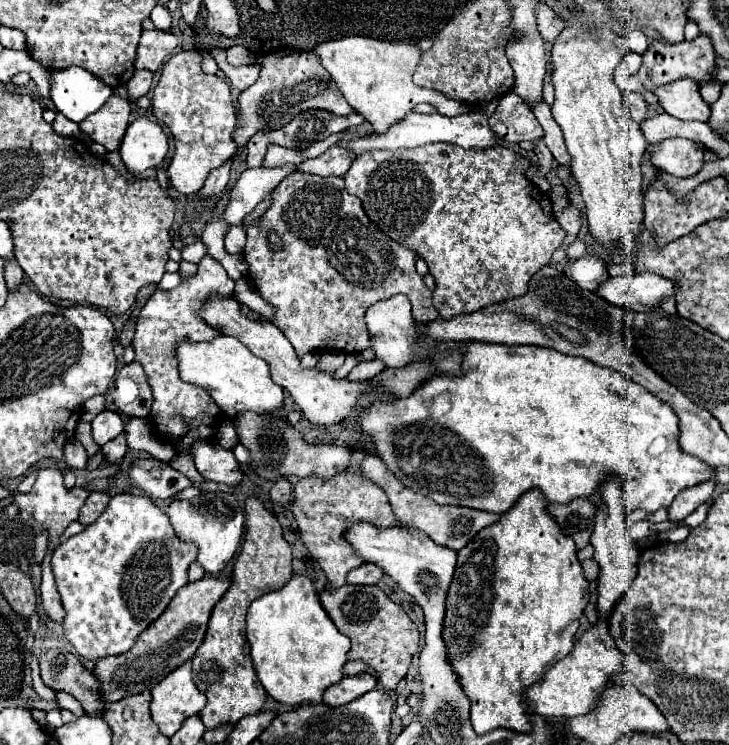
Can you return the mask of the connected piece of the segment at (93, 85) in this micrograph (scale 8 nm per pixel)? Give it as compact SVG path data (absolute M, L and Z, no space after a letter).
M79 66L51 72L49 96L55 104L55 110L77 124L89 114L97 112L111 92L113 90L109 86Z

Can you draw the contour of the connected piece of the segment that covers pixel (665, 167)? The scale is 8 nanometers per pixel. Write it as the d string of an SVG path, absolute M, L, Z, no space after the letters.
M669 138L657 144L647 144L649 162L663 172L669 172L677 178L689 178L697 174L703 166L705 148L699 142Z

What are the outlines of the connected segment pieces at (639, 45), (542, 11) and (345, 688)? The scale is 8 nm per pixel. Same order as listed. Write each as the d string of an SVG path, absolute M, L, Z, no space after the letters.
M637 30L637 32L629 32L627 34L627 48L629 50L633 50L633 52L637 52L637 54L643 54L645 50L647 50L647 38L645 38L645 34L641 32L641 30Z
M537 4L537 10L535 10L535 16L537 16L537 26L539 26L539 32L541 32L541 38L547 42L547 44L553 44L561 30L565 28L565 22L563 18L559 18L547 4Z
M363 672L363 674L357 674L357 676L345 676L341 682L331 686L323 694L323 702L327 706L343 706L343 704L357 700L359 696L373 690L375 686L377 686L377 680L369 672Z

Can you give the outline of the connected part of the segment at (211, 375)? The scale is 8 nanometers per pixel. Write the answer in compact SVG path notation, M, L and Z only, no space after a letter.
M215 336L211 340L193 342L189 338L179 338L175 342L175 358L179 364L179 378L183 382L201 386L223 414L229 418L241 410L253 412L275 412L283 406L283 390L269 376L269 366L261 358L257 358L245 344L241 344L233 336Z

